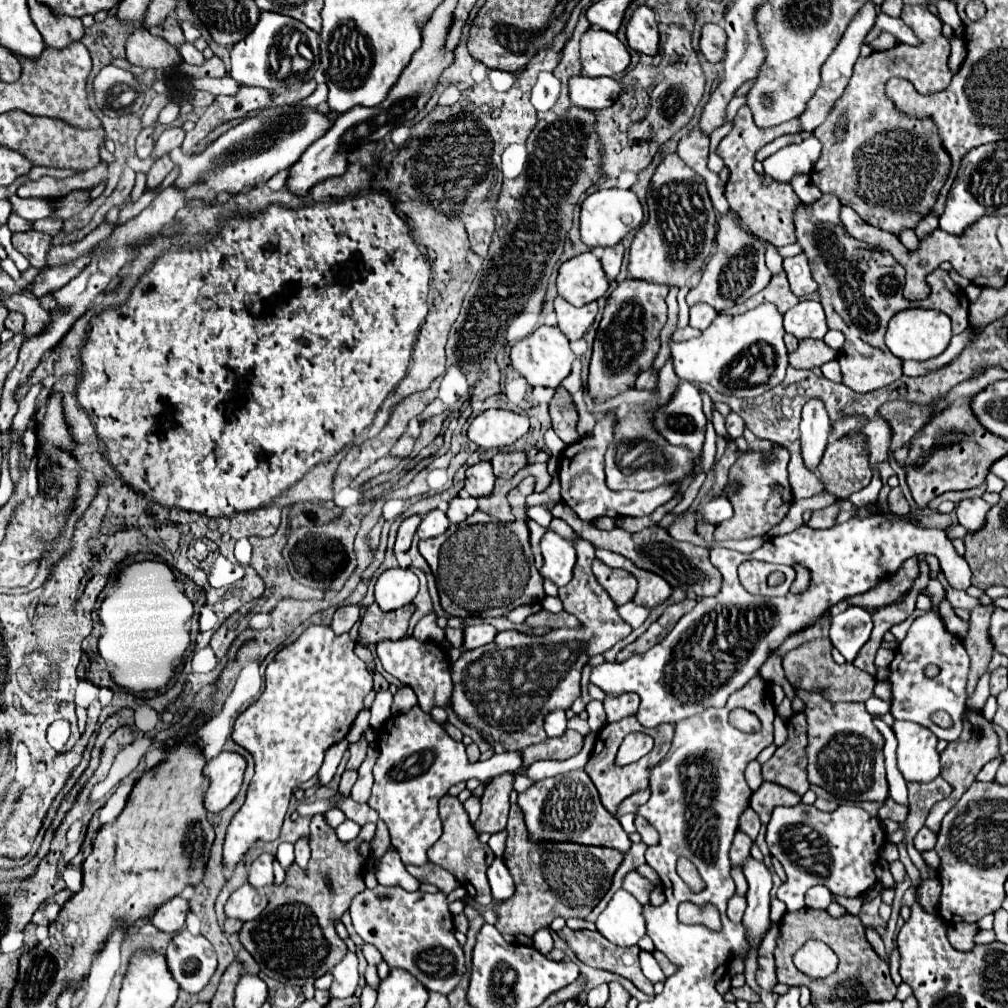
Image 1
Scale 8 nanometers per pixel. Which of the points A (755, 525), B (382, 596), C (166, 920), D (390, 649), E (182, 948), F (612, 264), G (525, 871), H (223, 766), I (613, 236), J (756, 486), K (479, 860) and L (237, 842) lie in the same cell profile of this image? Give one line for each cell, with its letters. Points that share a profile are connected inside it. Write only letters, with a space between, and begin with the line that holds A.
A J
B
C
D
E
F
G
H
I
K
L

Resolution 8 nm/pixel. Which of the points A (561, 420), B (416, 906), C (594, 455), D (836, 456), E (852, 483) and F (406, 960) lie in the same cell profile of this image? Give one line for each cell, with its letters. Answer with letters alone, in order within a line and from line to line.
A
B F
C
D E

